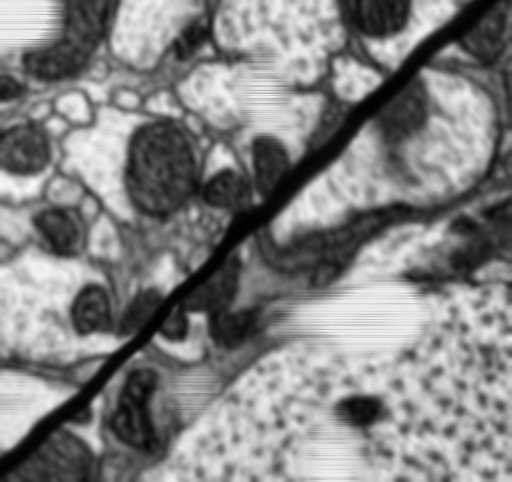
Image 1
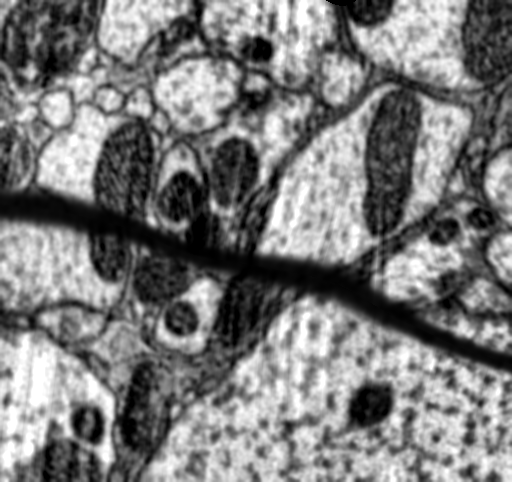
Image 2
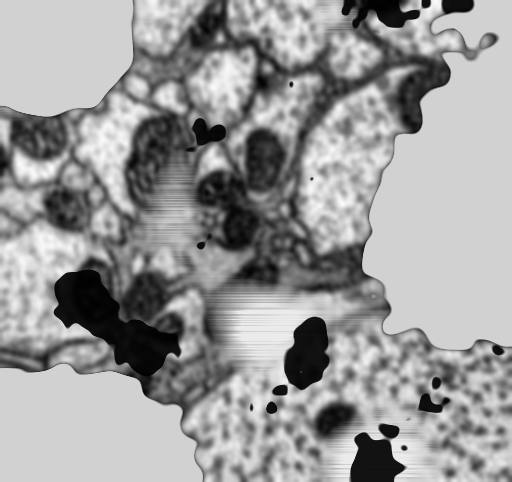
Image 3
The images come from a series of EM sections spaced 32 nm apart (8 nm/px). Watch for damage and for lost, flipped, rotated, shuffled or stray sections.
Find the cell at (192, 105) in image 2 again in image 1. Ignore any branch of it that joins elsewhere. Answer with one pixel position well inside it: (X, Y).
(219, 91)

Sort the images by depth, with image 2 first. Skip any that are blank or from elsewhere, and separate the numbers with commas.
2, 1, 3

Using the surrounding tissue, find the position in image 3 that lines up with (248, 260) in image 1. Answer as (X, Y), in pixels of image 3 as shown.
(287, 266)

